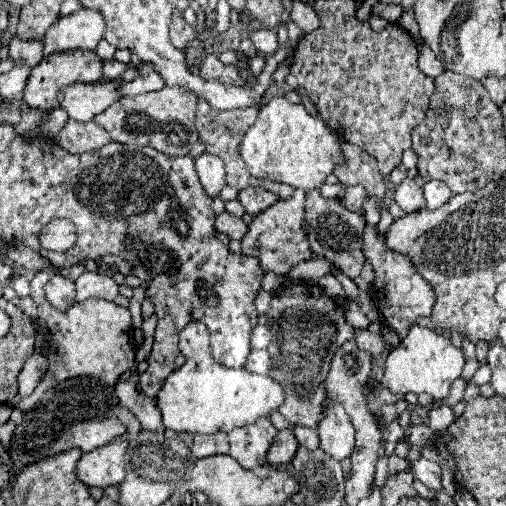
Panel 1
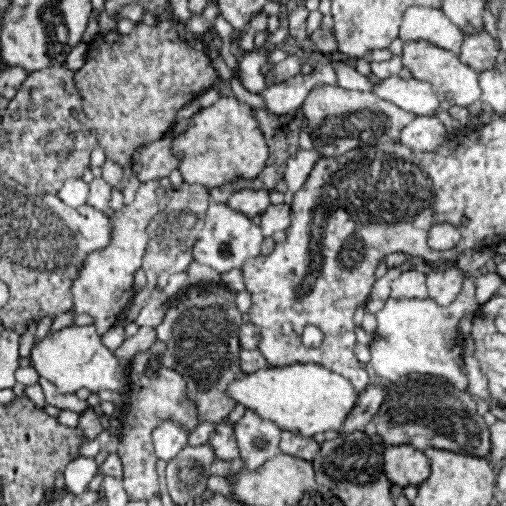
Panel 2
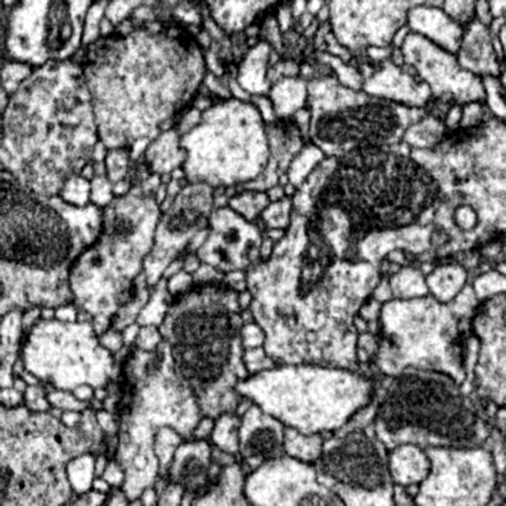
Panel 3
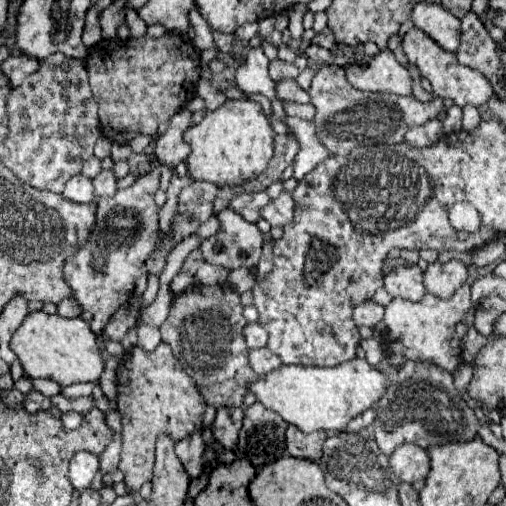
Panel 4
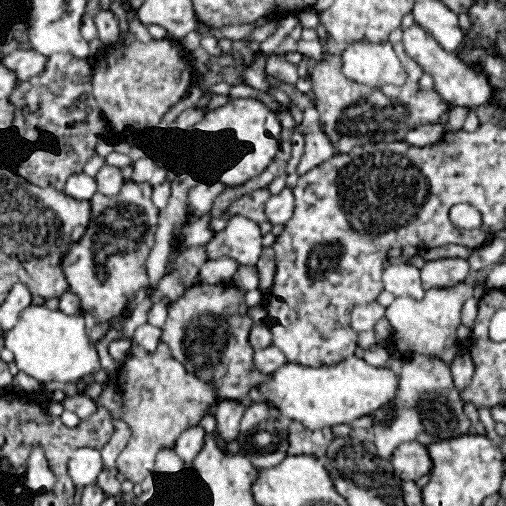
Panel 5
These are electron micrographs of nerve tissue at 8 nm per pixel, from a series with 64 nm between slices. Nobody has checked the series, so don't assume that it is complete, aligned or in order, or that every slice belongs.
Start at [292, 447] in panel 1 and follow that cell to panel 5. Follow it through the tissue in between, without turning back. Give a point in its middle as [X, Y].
[229, 414]

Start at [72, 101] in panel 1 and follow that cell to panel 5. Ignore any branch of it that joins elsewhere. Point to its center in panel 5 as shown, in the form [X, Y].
[375, 64]

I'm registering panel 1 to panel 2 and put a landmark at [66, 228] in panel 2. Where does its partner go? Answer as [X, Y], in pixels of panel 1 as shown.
[439, 228]

